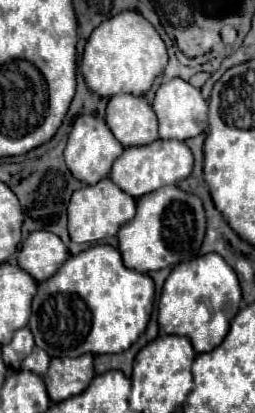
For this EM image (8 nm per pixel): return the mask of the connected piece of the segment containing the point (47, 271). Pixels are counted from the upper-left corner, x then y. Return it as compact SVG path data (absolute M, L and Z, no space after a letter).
M35 231L23 241L19 251L19 267L35 281L45 281L57 273L61 263L69 257L63 241L51 231Z

